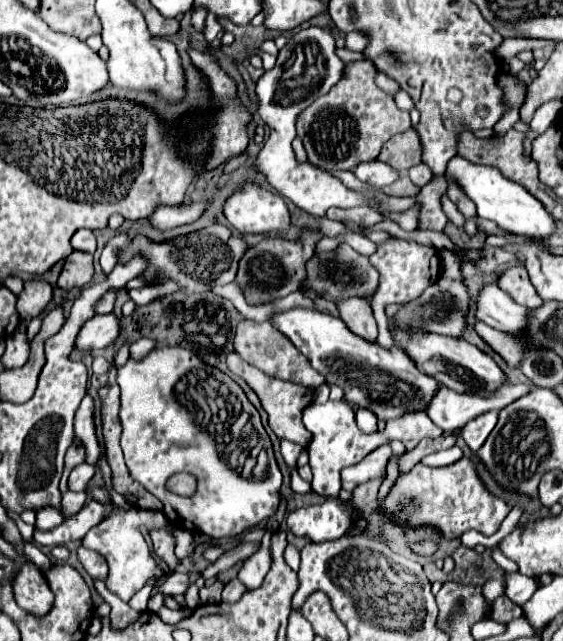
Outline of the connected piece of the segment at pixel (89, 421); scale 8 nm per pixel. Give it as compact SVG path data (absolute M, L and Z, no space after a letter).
M85 395L77 413L75 413L75 435L85 443L87 447L87 463L95 465L101 449L99 449L99 441L97 441L97 433L95 433L95 421L93 421L93 411L95 411L95 403L91 399L91 395Z

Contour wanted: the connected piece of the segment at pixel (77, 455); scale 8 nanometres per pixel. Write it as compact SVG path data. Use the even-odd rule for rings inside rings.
M75 437L73 443L71 443L71 447L67 449L67 455L65 455L65 469L67 469L67 477L69 477L71 469L73 469L75 465L83 463L83 461L85 461L85 449L83 449L83 443L79 443L77 437Z

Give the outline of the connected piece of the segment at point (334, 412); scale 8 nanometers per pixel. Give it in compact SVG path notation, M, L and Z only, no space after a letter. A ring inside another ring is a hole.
M327 401L325 405L307 405L303 409L303 423L313 433L313 441L307 447L309 451L309 465L313 469L313 481L311 487L319 495L331 495L337 497L341 491L341 479L339 471L347 465L355 465L361 461L363 455L363 433L359 431L355 419L349 419L347 415L353 413L351 405L347 401Z

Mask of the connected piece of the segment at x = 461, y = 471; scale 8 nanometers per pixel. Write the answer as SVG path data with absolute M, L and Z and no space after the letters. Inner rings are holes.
M461 457L447 467L427 467L417 463L409 473L399 473L393 487L381 501L383 521L407 525L411 529L429 527L447 541L461 537L469 529L493 535L509 511L511 507L505 501L493 497L483 487L475 473L475 465L467 457Z

